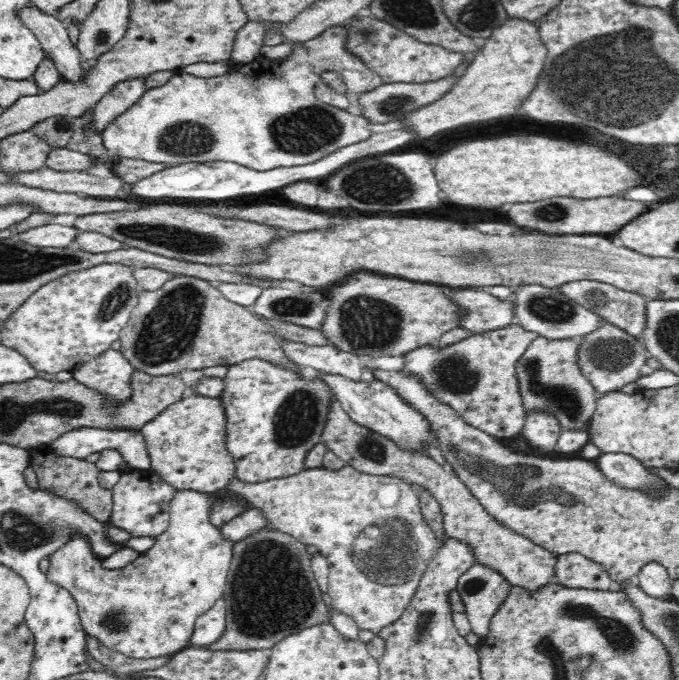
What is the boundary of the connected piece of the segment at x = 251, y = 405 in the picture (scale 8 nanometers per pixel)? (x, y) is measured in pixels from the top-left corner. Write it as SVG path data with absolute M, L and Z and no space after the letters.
M258 358L230 365L221 398L227 416L226 446L235 460L238 480L256 484L305 469L308 450L322 443L329 403L335 398L330 387L313 376L313 381L306 381L290 369Z

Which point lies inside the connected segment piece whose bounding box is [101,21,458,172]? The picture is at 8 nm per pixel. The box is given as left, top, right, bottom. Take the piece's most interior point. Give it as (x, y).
(265, 115)

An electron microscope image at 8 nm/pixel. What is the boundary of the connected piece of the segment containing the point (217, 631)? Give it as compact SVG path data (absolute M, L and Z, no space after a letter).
M222 598L214 603L210 610L201 614L195 622L194 632L191 636L192 646L206 646L216 642L226 630L225 600Z

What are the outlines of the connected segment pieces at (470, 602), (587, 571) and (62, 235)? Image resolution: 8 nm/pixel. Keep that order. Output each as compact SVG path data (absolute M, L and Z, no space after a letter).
M476 563L458 579L457 593L465 606L472 632L484 638L490 621L514 587L495 568Z
M579 552L557 555L555 582L568 588L608 590L615 587L606 569Z
M45 224L21 232L17 238L26 244L39 247L68 248L74 245L80 230L72 226Z

